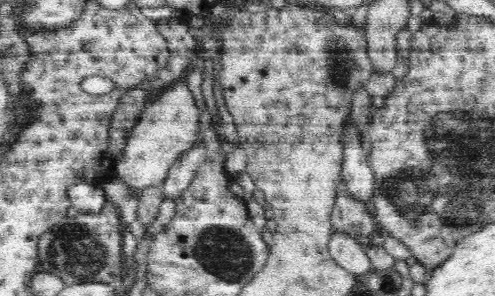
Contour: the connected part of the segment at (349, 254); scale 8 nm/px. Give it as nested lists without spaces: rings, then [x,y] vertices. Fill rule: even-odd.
[[[335,232],[329,240],[328,249],[331,258],[345,270],[363,277],[375,268],[373,256],[365,241]]]

